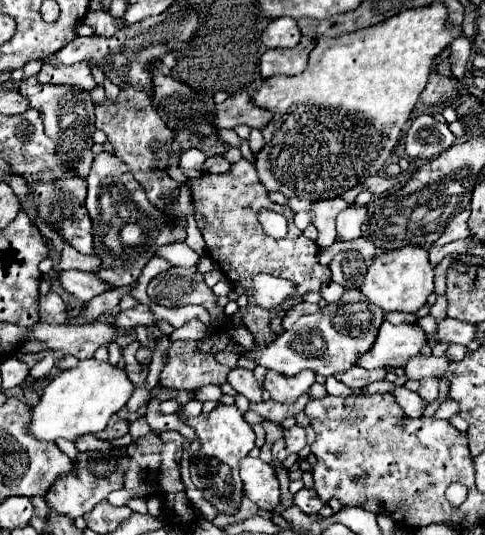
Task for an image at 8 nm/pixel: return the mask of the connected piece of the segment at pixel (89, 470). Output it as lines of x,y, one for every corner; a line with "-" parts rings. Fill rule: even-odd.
90,450
90,452
78,452
74,460
74,470
70,474
64,474
50,486
46,492
46,502
50,508
56,512
68,516
68,518
78,518
90,512
100,500
104,500
112,490
120,490
124,486
124,474
128,472
128,456
120,456
102,450

